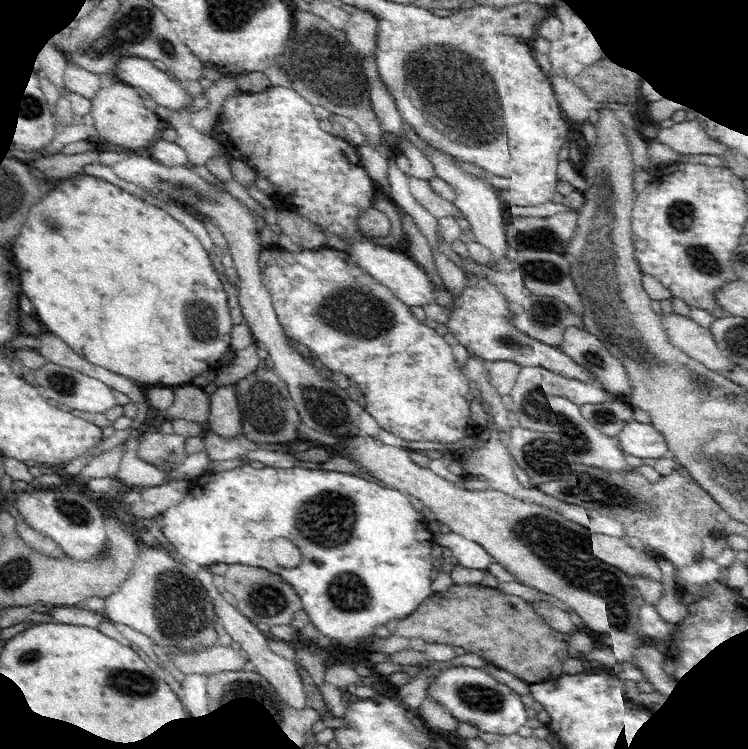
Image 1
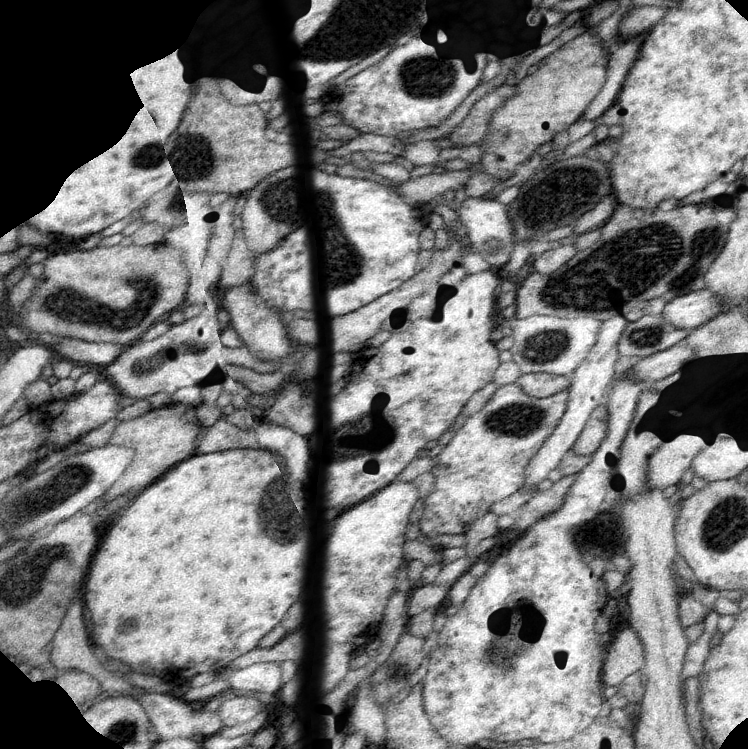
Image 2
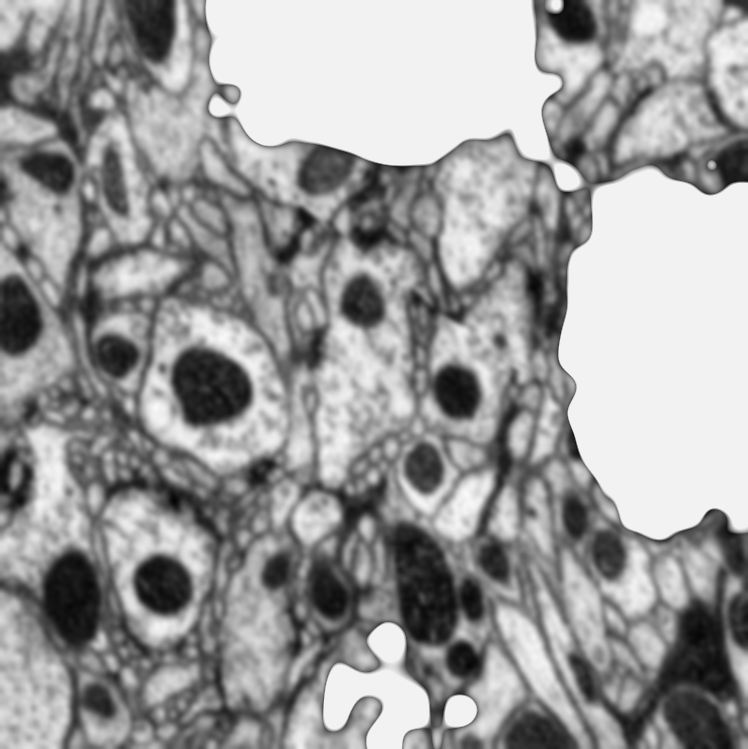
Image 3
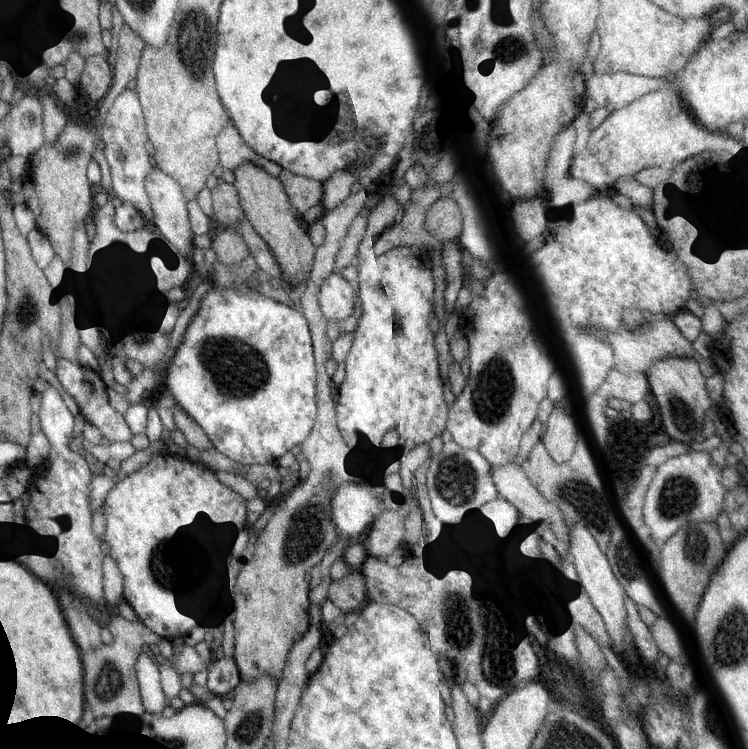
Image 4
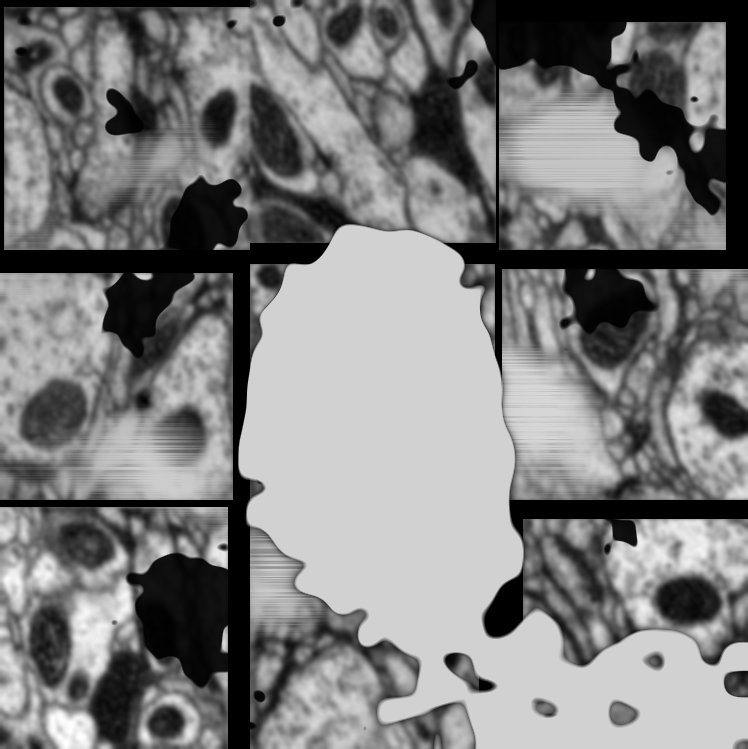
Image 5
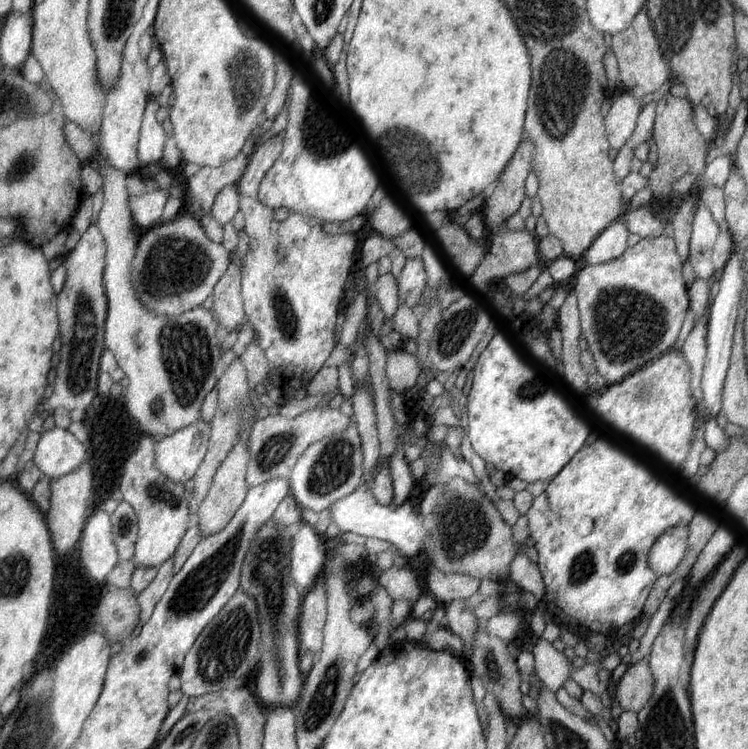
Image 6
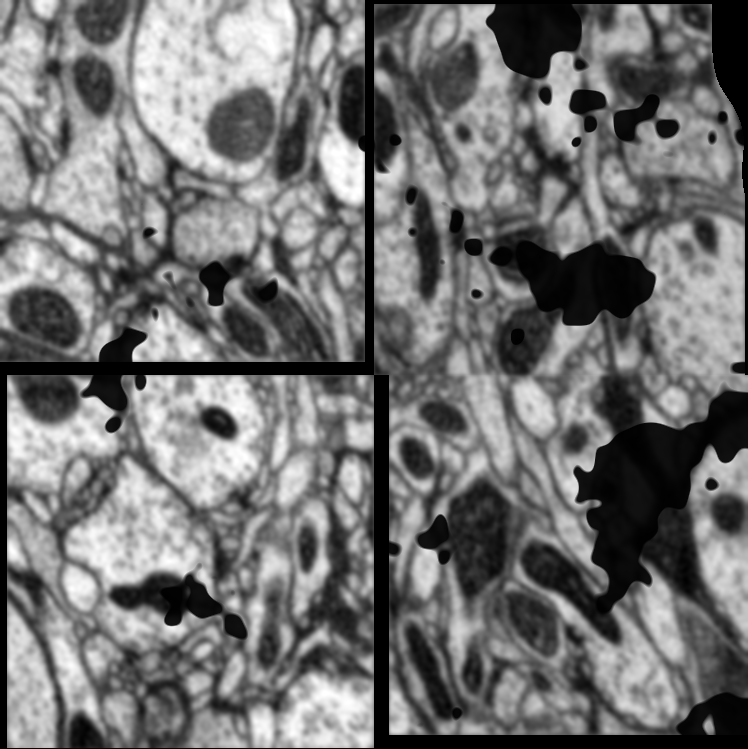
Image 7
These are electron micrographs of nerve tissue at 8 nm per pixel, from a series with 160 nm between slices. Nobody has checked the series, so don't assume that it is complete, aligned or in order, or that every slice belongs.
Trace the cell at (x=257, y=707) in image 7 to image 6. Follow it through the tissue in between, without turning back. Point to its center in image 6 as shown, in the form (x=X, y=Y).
(x=496, y=721)

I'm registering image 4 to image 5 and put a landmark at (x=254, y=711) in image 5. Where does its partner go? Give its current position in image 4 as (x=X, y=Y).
(x=281, y=686)

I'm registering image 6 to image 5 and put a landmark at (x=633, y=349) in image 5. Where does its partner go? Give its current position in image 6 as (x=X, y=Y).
(x=598, y=348)

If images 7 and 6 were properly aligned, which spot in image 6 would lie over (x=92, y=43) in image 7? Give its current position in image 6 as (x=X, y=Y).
(x=570, y=49)

